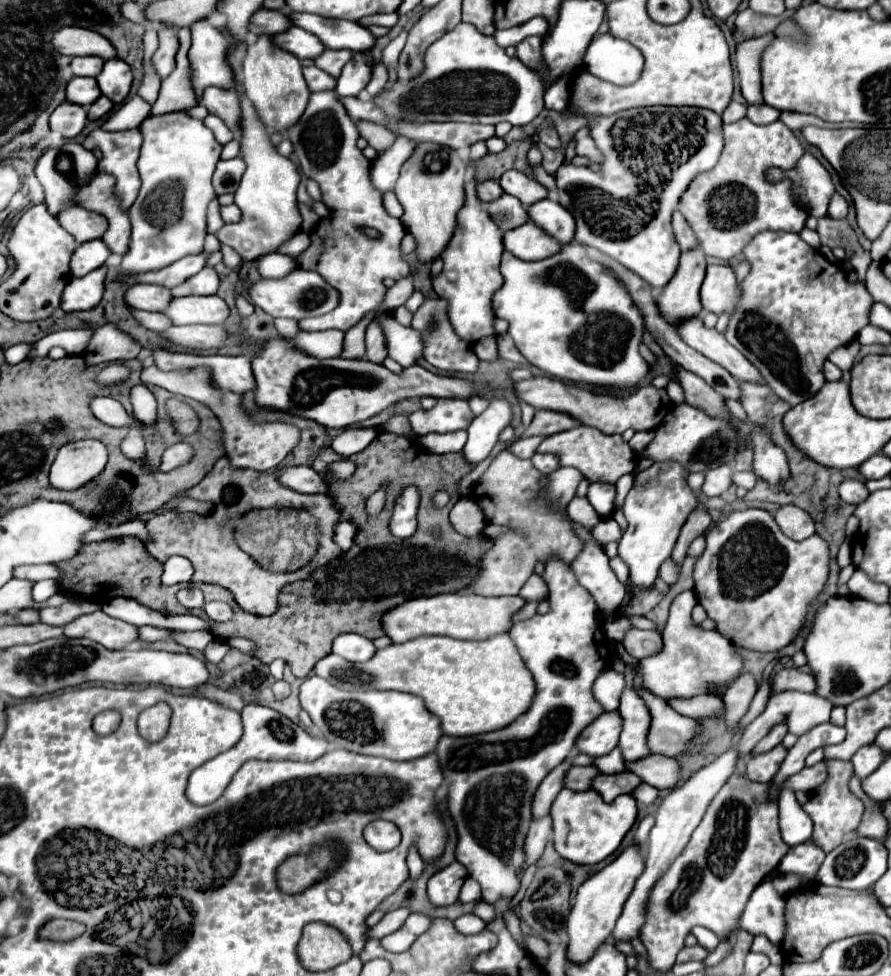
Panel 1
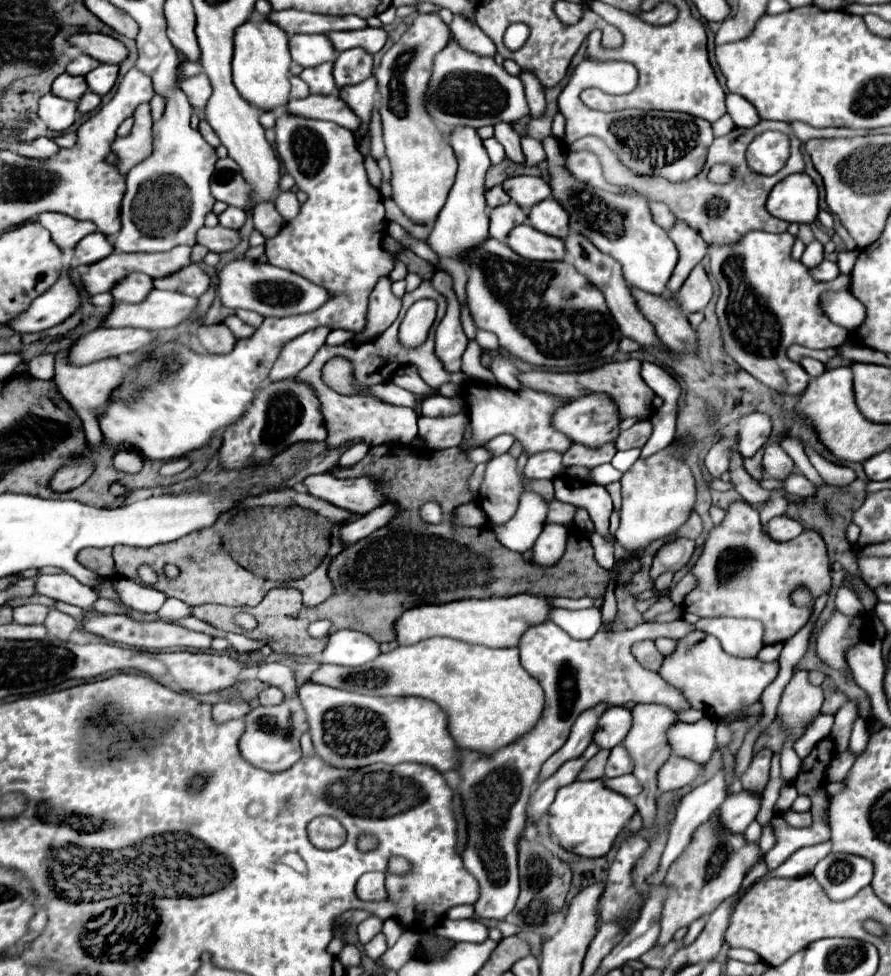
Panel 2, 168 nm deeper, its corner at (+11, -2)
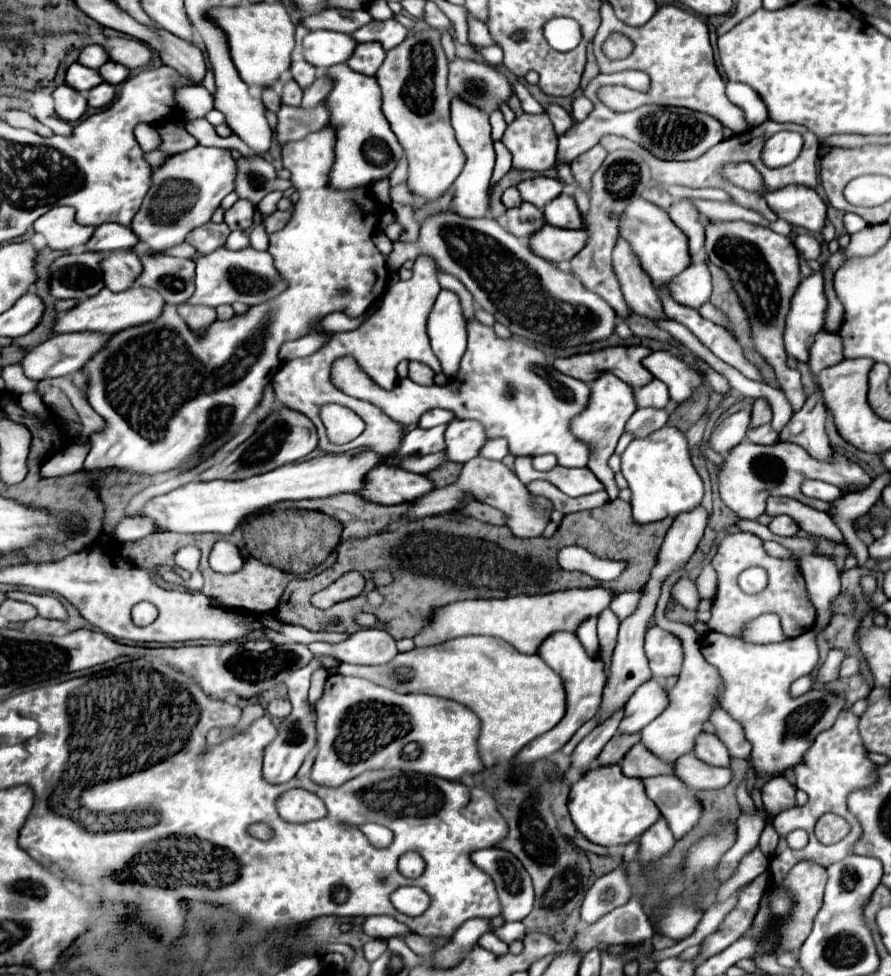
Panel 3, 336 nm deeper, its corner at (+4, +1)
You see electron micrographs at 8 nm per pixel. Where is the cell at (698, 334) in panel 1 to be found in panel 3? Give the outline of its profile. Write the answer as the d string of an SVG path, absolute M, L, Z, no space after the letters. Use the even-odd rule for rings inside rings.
M620 237L614 247L612 259L614 259L616 277L622 285L622 293L630 309L654 323L668 319L662 311L662 303L652 287L650 277L638 265L638 259L632 255L630 245Z

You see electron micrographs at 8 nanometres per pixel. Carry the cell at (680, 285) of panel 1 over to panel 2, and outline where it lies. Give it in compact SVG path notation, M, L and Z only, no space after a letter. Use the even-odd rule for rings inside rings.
M675 220L675 226L669 230L669 238L675 242L679 250L679 262L669 280L669 290L677 292L677 288L681 288L681 284L685 282L685 276L689 276L693 266L697 266L707 254L707 244L683 220Z

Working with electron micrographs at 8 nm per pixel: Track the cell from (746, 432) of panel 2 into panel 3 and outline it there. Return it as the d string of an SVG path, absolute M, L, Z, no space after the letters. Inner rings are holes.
M756 399L752 403L752 423L750 423L750 429L756 429L760 425L766 425L772 421L772 409L768 405L766 399Z

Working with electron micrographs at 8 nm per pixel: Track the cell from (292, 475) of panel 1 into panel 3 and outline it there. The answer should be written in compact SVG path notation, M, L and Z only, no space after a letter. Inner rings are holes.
M378 465L366 475L364 489L358 495L372 503L398 505L398 503L410 503L432 489L434 489L432 481L424 475L410 473L400 467Z

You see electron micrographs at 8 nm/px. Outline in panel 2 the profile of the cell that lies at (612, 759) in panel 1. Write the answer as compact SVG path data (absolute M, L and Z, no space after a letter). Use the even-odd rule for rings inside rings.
M619 744L611 750L611 756L607 760L607 768L605 768L605 778L617 778L617 776L625 776L633 772L633 760L627 754L625 746Z

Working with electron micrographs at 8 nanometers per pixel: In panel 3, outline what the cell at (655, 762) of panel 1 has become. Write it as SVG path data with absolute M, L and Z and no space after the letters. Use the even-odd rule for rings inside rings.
M686 753L684 757L676 759L676 777L688 785L692 791L702 789L720 789L730 781L730 769L726 767L712 767L700 759L696 759L692 753Z

